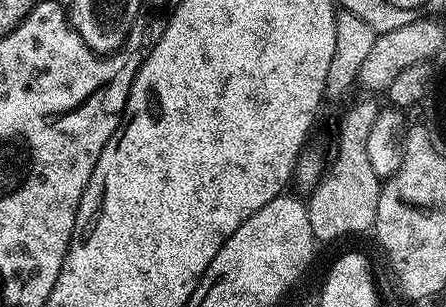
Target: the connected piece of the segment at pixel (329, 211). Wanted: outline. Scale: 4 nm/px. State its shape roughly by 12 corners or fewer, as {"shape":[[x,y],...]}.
{"shape":[[380,104],[339,119],[335,156],[306,200],[320,244],[375,226],[381,180],[365,144]]}

